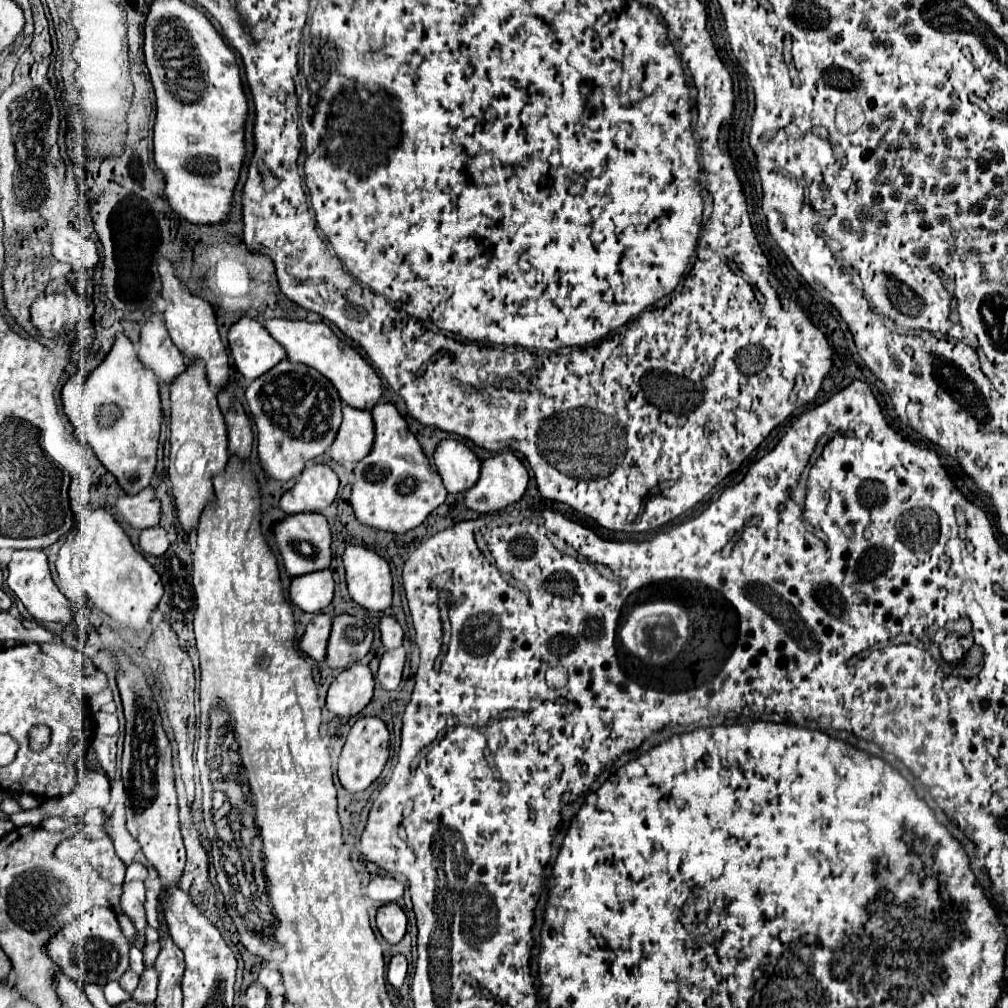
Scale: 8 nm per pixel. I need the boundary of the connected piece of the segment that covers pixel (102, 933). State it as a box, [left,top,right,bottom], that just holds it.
[45,907,129,987]

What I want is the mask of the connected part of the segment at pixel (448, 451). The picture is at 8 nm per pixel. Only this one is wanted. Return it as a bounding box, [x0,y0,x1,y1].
[433,439,481,493]

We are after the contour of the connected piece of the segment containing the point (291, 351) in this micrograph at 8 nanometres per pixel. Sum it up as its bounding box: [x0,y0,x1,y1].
[265,319,381,409]

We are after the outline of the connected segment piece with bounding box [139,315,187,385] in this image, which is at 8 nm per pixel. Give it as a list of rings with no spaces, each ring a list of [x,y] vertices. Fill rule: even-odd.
[[[149,317],[141,329],[141,347],[139,361],[149,367],[155,377],[163,383],[173,383],[185,369],[185,357],[171,343],[167,335],[167,327],[161,317]]]

